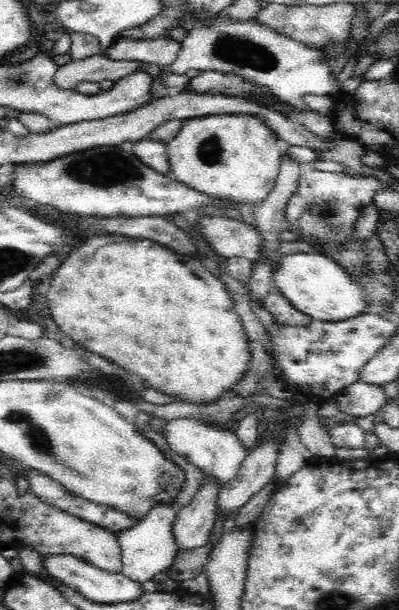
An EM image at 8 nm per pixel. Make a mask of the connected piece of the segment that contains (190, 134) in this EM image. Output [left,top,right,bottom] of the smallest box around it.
[167,113,284,209]

